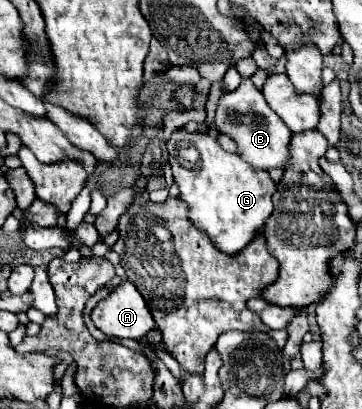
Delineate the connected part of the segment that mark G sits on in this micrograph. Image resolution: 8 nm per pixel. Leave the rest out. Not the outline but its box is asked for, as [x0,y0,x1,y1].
[172,134,276,256]

